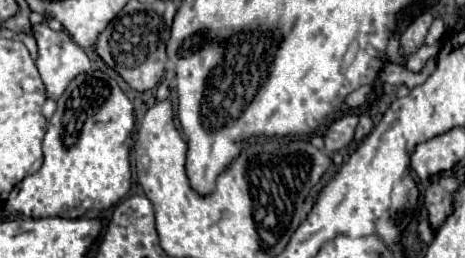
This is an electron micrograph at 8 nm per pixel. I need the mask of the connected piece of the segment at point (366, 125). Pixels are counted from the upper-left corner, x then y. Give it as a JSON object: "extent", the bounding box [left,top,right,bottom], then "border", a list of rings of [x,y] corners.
{"extent":[355,113,373,141],"border":[[[365,113],[365,115],[361,115],[361,121],[359,121],[359,127],[357,127],[357,133],[355,133],[355,139],[357,141],[361,141],[363,137],[367,137],[369,133],[371,133],[371,129],[373,129],[373,119]]]}

